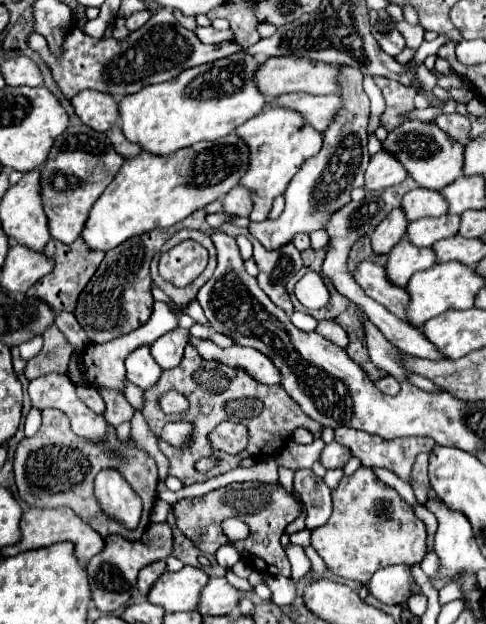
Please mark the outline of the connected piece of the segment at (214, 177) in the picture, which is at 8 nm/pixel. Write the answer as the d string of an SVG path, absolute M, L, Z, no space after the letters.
M228 134L216 142L200 142L170 156L140 152L136 158L122 164L116 178L92 206L82 230L82 240L90 250L106 252L132 236L154 228L170 228L238 186L246 170L248 146L236 134Z

